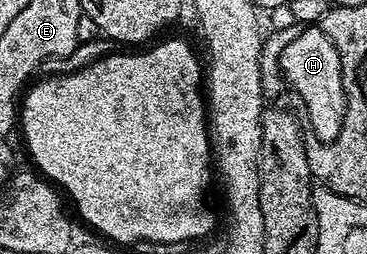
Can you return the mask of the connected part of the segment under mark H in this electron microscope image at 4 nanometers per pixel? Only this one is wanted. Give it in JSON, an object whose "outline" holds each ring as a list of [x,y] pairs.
{"outline":[[[307,26],[298,31],[297,36],[291,40],[278,53],[279,66],[287,83],[299,94],[305,108],[305,117],[314,136],[320,143],[333,143],[344,128],[346,112],[346,96],[342,86],[342,60],[339,58],[335,46],[317,26]]]}

